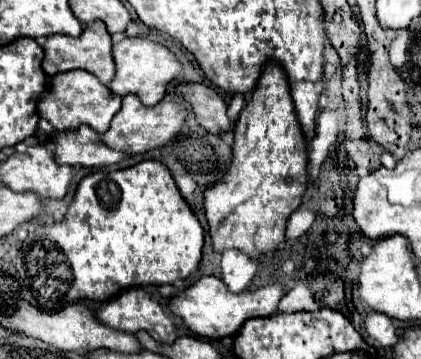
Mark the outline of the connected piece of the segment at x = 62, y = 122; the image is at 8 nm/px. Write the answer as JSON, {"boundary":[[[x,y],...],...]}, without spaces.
{"boundary":[[[71,70],[65,74],[57,74],[57,78],[51,78],[49,84],[51,90],[39,98],[37,108],[41,118],[49,120],[57,132],[77,130],[81,124],[87,124],[93,130],[97,130],[97,134],[105,134],[113,116],[121,108],[123,96],[113,94],[107,86],[103,86],[97,78],[93,78],[93,74],[85,70]]]}

